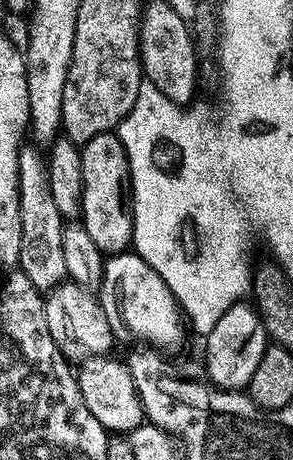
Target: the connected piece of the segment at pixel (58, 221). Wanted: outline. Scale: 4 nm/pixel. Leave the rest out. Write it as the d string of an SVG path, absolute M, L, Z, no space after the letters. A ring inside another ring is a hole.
M24 146L19 152L19 212L21 213L21 249L19 250L18 270L33 281L33 285L40 289L50 289L55 284L64 280L67 275L65 265L65 249L63 248L62 235L65 216L53 205L53 193L49 189L47 180L47 164L44 156L39 156L34 146Z

